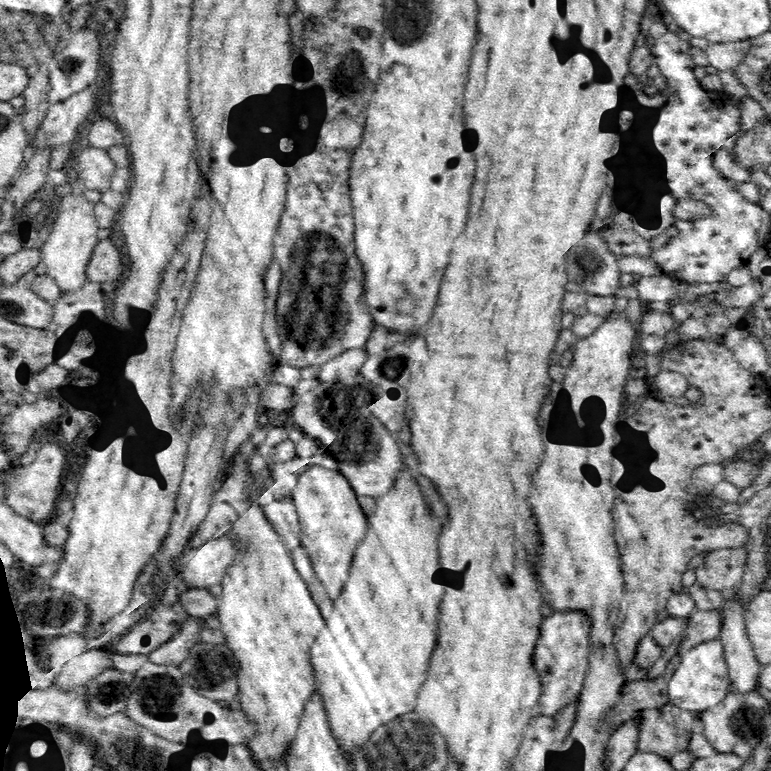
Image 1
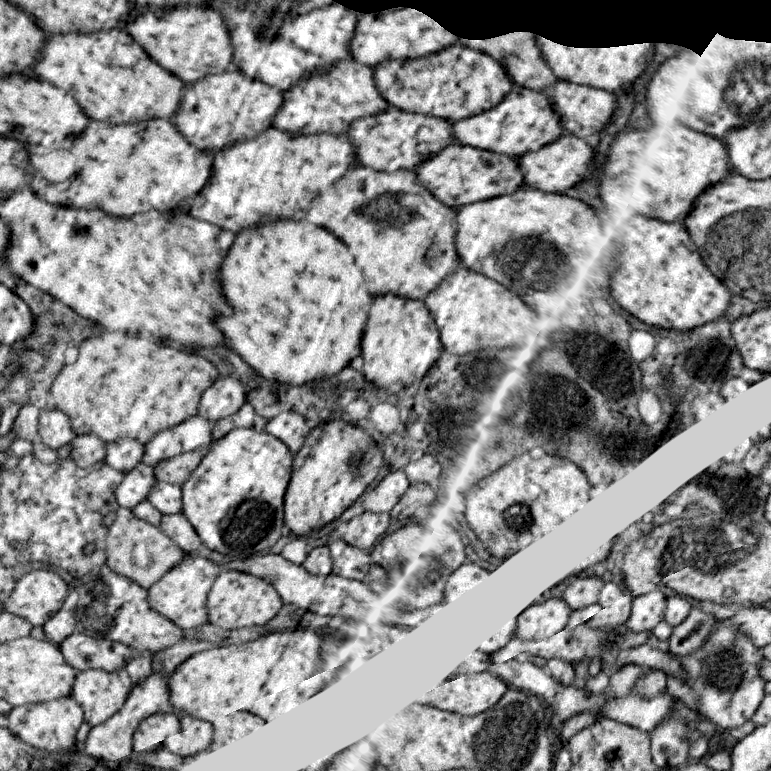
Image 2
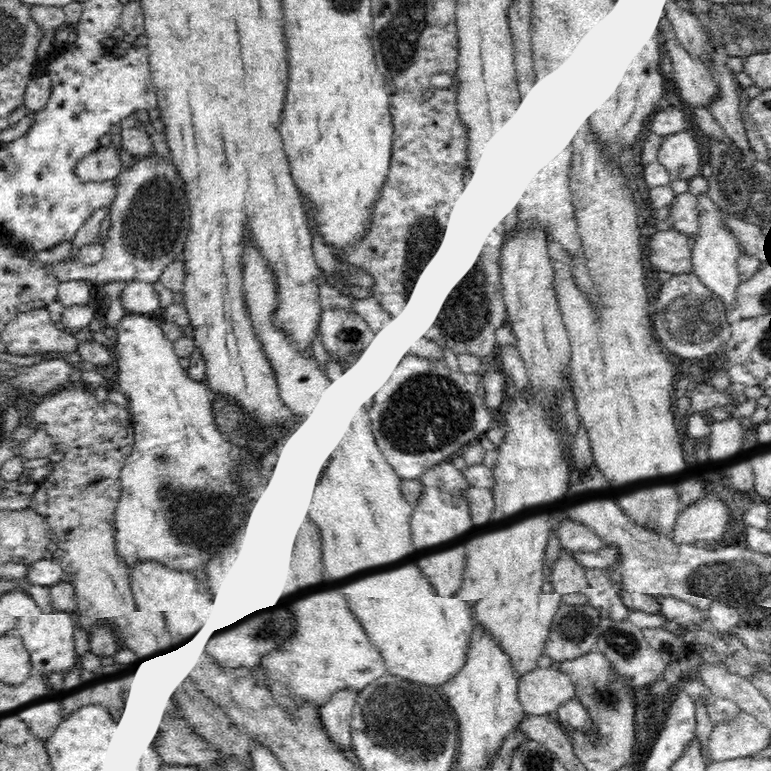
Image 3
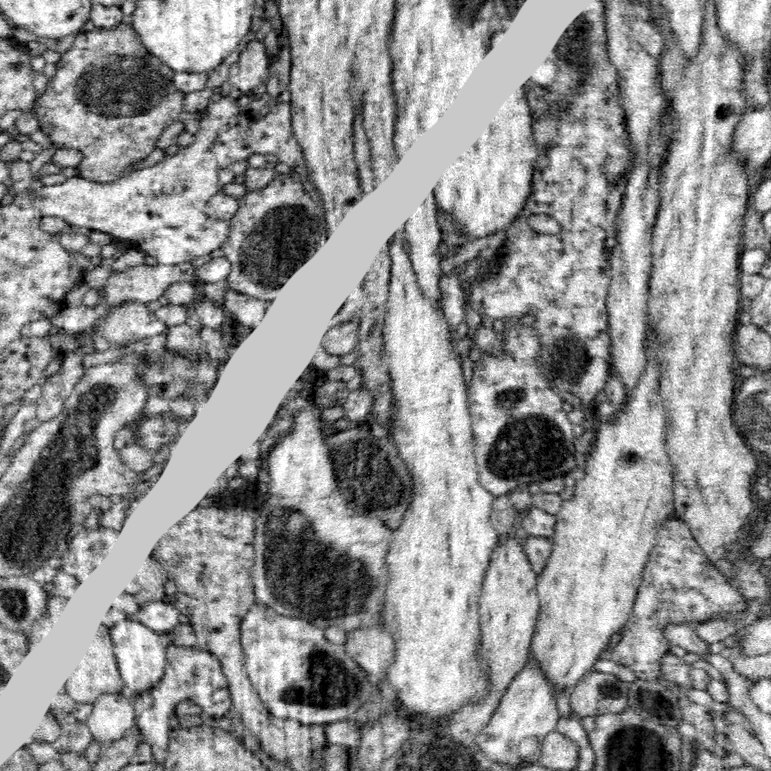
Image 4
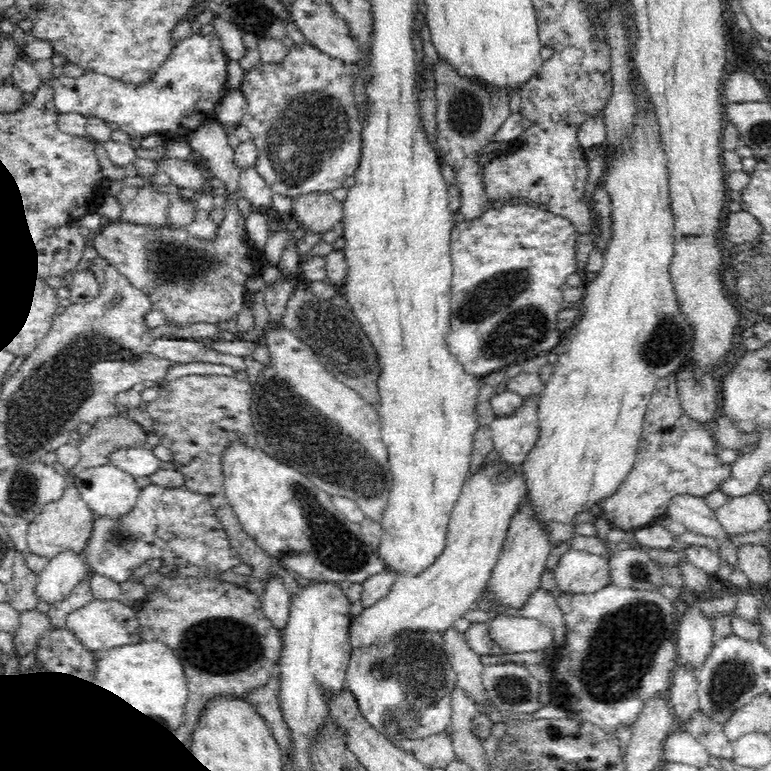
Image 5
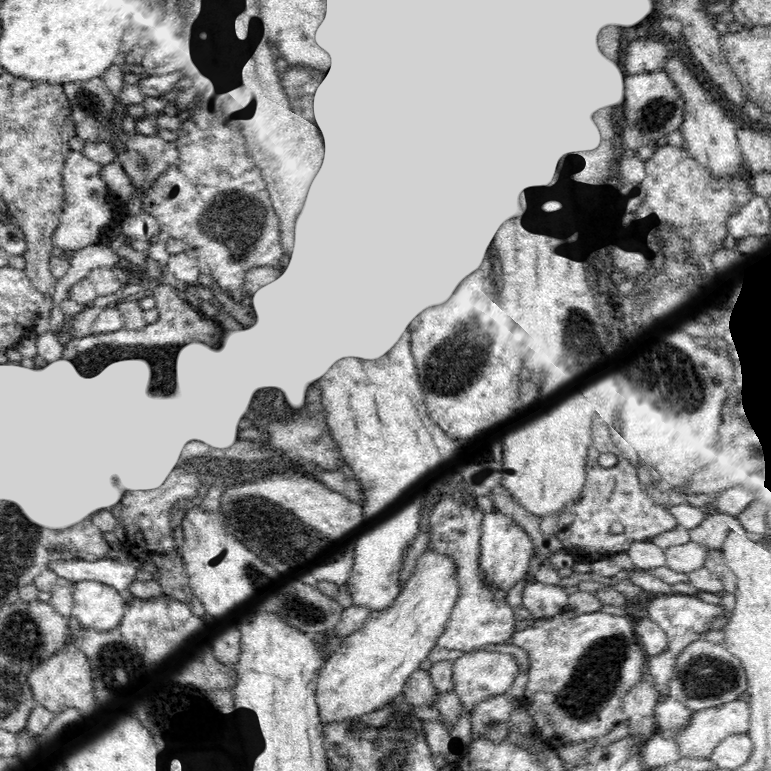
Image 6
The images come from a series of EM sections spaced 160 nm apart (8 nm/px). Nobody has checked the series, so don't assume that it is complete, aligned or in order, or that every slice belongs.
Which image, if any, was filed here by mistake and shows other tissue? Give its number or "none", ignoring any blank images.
2

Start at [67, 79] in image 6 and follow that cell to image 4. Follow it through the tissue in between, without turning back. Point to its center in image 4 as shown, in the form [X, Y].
[193, 27]

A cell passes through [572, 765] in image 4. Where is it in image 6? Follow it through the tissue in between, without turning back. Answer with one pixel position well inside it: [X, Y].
[480, 675]

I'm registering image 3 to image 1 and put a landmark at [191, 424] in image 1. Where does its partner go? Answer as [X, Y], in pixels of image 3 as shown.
[590, 429]

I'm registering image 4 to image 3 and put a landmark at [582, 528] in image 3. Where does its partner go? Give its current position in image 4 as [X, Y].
[665, 616]

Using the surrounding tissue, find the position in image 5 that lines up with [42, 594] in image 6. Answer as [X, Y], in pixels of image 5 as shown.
[57, 466]

